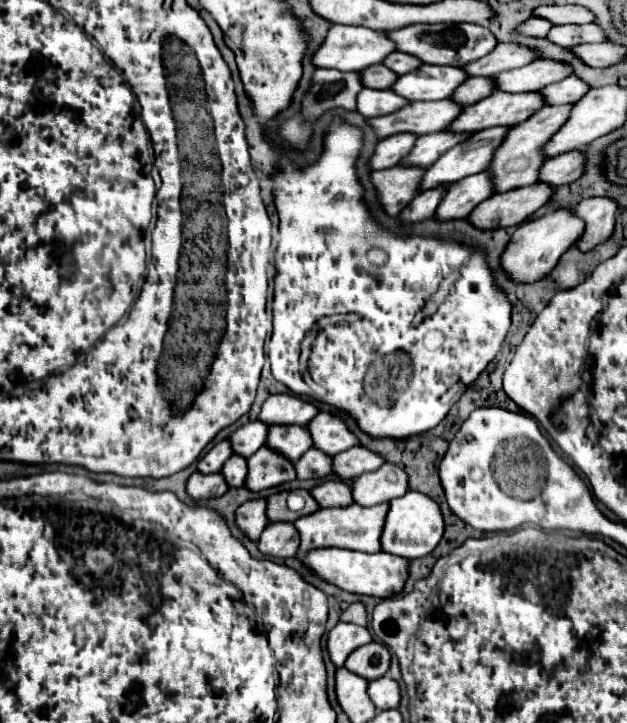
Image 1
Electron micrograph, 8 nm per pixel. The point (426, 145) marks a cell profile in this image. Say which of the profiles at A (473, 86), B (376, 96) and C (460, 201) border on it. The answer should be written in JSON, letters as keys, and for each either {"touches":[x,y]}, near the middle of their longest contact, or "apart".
{"A":"apart","B":"apart","C":"apart"}

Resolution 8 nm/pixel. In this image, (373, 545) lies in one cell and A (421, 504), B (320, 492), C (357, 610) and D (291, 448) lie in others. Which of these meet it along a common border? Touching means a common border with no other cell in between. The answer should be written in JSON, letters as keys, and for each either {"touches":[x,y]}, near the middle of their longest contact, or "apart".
{"A":{"touches":[382,526]},"B":{"touches":[337,506]},"C":"apart","D":"apart"}

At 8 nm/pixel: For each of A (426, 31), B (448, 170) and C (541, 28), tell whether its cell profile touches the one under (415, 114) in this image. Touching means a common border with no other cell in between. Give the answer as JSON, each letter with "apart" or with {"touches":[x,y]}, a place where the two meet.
{"A":"apart","B":"apart","C":"apart"}

